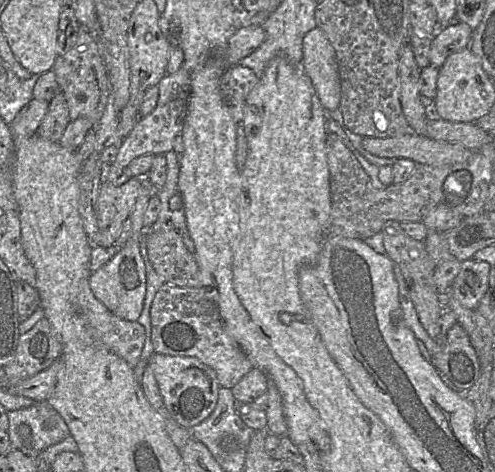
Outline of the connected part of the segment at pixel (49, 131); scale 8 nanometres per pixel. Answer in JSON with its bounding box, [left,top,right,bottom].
[37,91,69,142]

